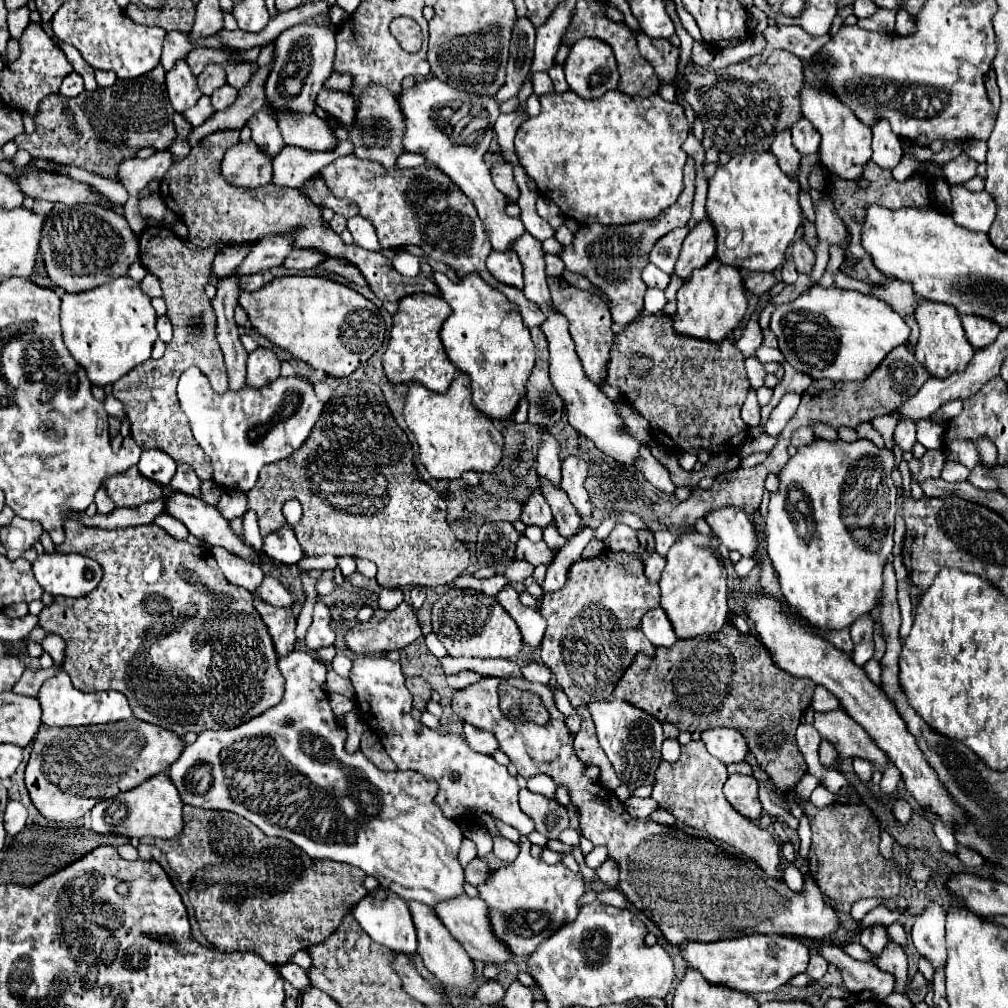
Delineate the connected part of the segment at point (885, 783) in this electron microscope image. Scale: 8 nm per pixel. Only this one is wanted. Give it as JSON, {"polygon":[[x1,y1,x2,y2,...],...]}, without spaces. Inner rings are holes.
{"polygon":[[888,762,886,768,884,768,884,776,880,780,880,790,884,794,892,794,896,790,898,782,900,782,900,772,896,770,896,766,892,762]]}

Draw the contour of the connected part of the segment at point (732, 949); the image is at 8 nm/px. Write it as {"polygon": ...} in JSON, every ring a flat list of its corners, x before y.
{"polygon":[[750,934,734,940,720,942,688,942,682,946,682,956,688,966,700,970,710,984,724,984,740,992,772,992,790,982,800,972,806,972,810,952,808,948,792,938,780,934]]}

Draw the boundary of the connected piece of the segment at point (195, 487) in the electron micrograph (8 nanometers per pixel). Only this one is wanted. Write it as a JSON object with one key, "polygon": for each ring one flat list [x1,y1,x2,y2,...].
{"polygon":[[178,464,178,470,170,480,168,488,174,492,190,494,190,496,200,496,200,480,196,478,196,472,188,464]]}

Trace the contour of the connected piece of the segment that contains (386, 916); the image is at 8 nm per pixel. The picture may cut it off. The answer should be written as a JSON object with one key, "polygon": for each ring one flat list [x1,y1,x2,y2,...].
{"polygon":[[388,890,372,892,354,906,354,916,356,916,358,924,362,926,362,930,374,942,378,942,378,944,382,944,394,952,400,952,400,954,416,952,416,930,414,930,410,912,408,912,408,904,400,896,396,896]]}

